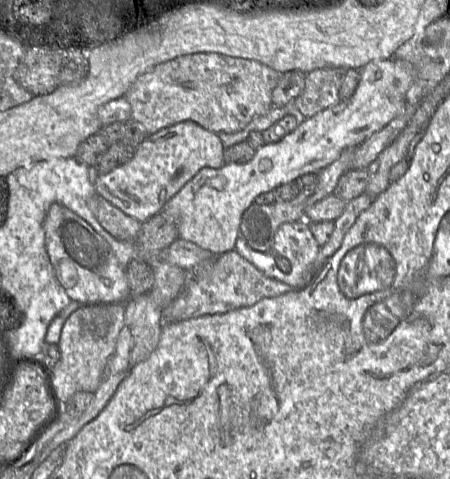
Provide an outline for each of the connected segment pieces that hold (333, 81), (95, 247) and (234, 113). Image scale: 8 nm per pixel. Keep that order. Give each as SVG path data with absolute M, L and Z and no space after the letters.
M320 68L307 74L305 87L293 101L305 118L338 104L339 89L346 69Z
M52 204L44 220L46 251L56 278L72 301L89 304L124 304L130 290L123 269L110 245L85 220L70 209Z
M194 53L159 64L137 78L125 94L131 106L131 119L141 123L148 135L175 124L192 121L214 133L235 133L273 107L272 91L280 73L258 61L218 53Z

